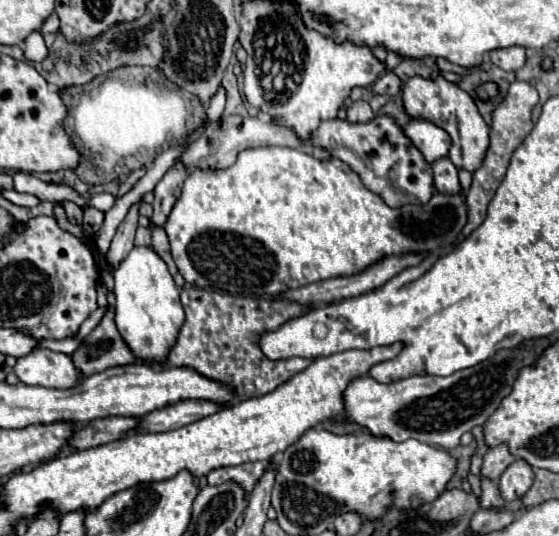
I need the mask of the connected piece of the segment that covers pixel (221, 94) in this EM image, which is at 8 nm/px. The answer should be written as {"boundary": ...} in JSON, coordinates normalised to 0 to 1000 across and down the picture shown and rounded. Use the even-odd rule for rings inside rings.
{"boundary":[[[394,159],[394,162],[390,162],[390,174],[383,174],[383,181],[376,185],[372,222],[376,222],[376,226],[390,226],[390,222],[397,218],[401,196],[404,196],[404,166]]]}

